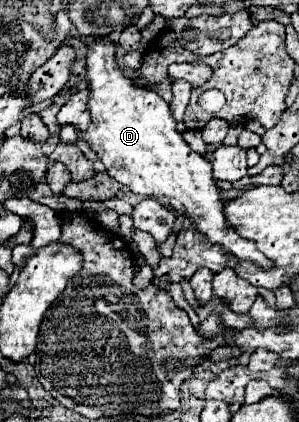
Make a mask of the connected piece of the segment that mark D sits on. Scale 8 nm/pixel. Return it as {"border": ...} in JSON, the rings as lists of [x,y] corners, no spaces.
{"border":[[[99,40],[89,44],[87,52],[87,80],[91,88],[89,112],[91,126],[83,132],[83,140],[97,152],[105,164],[107,174],[127,186],[131,192],[155,198],[167,208],[187,216],[195,228],[207,236],[209,242],[219,244],[225,252],[231,252],[239,260],[259,264],[263,270],[273,268],[273,260],[257,250],[253,240],[237,234],[229,224],[223,208],[221,188],[217,186],[211,170],[211,162],[193,152],[175,128],[175,118],[169,112],[169,104],[153,90],[135,86],[121,74],[115,62],[115,44],[111,40]]]}

